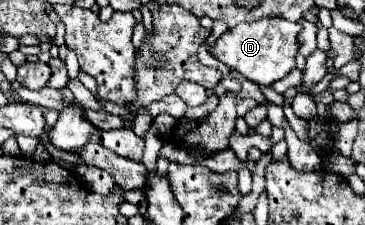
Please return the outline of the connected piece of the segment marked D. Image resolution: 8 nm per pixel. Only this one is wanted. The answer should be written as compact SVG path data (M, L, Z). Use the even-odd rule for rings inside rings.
M266 16L252 24L238 24L236 28L224 32L216 40L212 56L216 56L228 68L234 68L240 74L244 74L248 80L270 86L272 82L284 78L292 68L296 68L294 56L300 48L298 42L300 30L302 30L300 22L288 22L278 16Z

